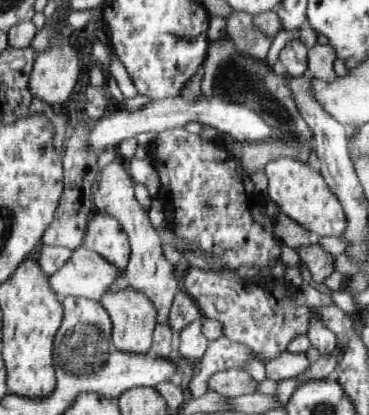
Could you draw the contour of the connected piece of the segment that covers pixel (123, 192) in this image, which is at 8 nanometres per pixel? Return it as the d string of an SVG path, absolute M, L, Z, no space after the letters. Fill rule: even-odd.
M119 157L103 167L102 176L99 177L99 190L95 195L95 206L99 212L118 218L122 228L129 234L133 255L130 256L130 263L127 264L123 276L127 278L130 287L145 294L154 302L159 311L159 323L166 323L169 320L175 296L178 295L179 281L173 275L173 265L161 253L159 235L151 227L147 213L133 197L131 177L129 177L127 169L121 165Z

